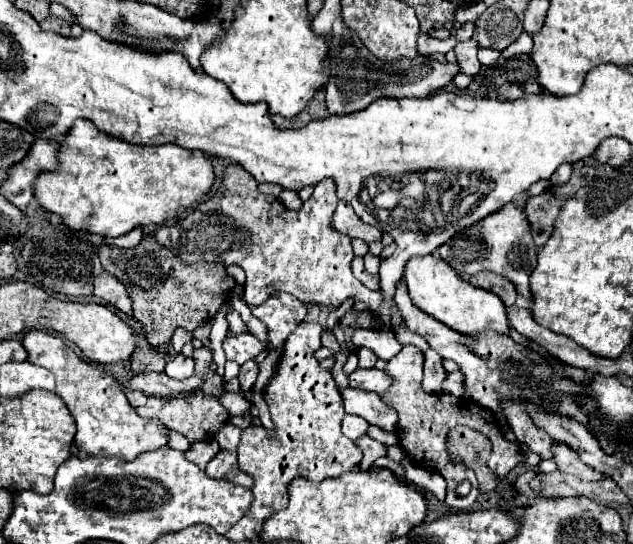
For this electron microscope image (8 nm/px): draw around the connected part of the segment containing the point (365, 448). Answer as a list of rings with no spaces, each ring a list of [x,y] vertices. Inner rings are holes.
[[[362,435],[358,441],[356,441],[356,445],[362,449],[362,453],[364,453],[364,459],[362,459],[362,469],[368,469],[378,457],[382,457],[382,455],[386,455],[386,447],[382,445],[382,443],[378,443],[378,441],[374,441],[374,439],[370,439],[368,435]]]

